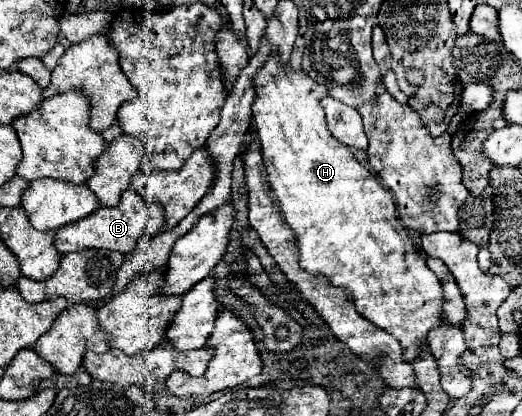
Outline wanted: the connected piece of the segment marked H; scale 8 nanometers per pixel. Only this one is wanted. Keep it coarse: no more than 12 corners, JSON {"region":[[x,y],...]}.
{"region":[[277,64],[251,106],[301,268],[411,362],[439,278],[339,144],[329,92]]}

